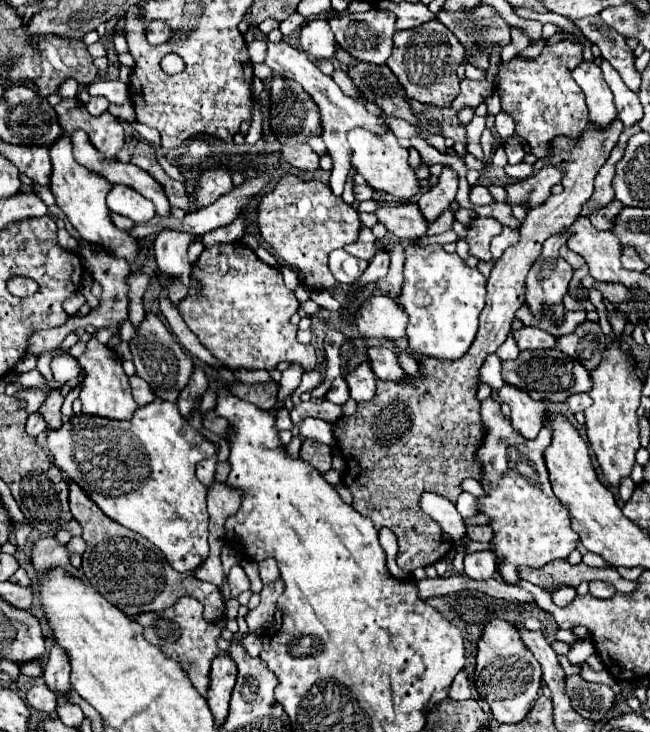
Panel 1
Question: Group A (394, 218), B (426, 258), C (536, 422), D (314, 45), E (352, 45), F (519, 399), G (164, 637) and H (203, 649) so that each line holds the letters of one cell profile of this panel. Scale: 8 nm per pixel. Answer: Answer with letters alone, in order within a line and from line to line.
A
B
C F
D
E
G H

